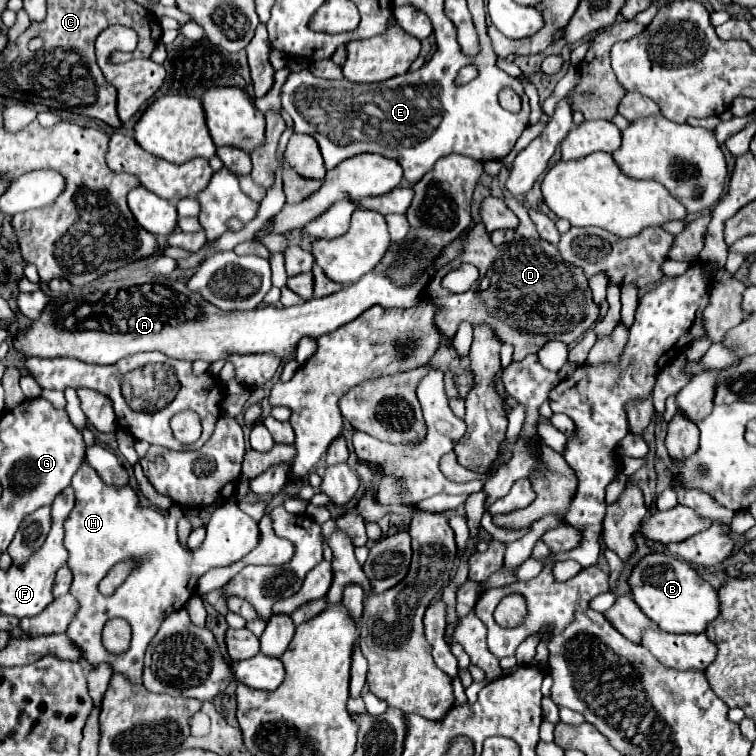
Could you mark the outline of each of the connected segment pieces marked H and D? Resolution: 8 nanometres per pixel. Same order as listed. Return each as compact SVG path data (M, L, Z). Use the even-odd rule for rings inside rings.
M88 462L74 474L72 486L76 492L76 506L64 522L64 546L70 554L68 566L74 574L70 594L80 602L80 610L66 634L84 652L82 658L88 664L96 666L108 662L114 666L116 674L124 674L134 684L140 684L146 646L164 618L170 612L180 610L192 598L202 574L242 560L258 544L258 522L244 514L236 502L226 502L211 516L204 544L198 550L184 550L176 536L177 513L181 513L178 504L170 507L168 516L152 508L142 508L132 486L102 482ZM124 558L142 558L142 564L114 590L112 596L102 596L98 590L100 580ZM110 618L124 618L132 626L130 648L124 654L110 654L102 646L102 628Z
M478 222L466 236L464 256L450 264L456 264L454 268L458 268L462 262L474 264L480 270L480 278L468 292L454 294L440 290L436 294L424 294L424 300L434 298L440 306L436 324L446 330L448 338L454 338L458 324L464 320L472 326L486 322L502 342L514 346L514 358L522 360L524 356L538 352L548 340L560 340L564 344L576 342L598 318L598 306L592 300L584 272L578 266L564 262L558 250L546 240L520 238L510 244L494 246L490 234Z

